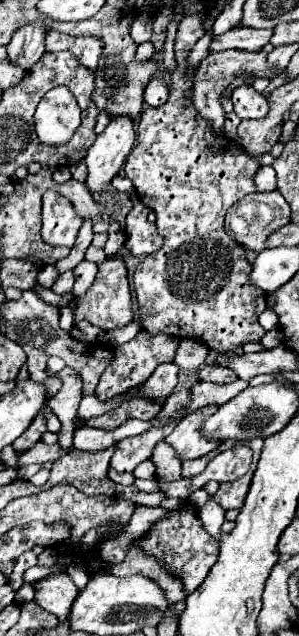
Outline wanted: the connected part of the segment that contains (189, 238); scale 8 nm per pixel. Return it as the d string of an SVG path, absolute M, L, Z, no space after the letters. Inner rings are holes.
M186 16L180 22L174 46L178 68L172 74L170 98L160 108L148 108L140 112L138 138L132 152L128 154L124 170L126 178L132 180L140 202L156 212L156 228L164 238L162 248L142 258L134 272L134 290L138 296L140 312L144 316L142 326L152 334L164 332L174 338L194 338L208 344L208 348L226 354L238 350L246 342L260 344L262 336L266 334L266 330L258 324L260 312L266 310L266 294L248 282L250 264L246 260L246 250L236 244L224 230L226 210L234 202L256 192L254 172L258 170L260 162L252 156L246 156L234 140L214 134L196 114L190 102L192 76L184 78L186 58L196 40L204 34L206 32L198 16Z

